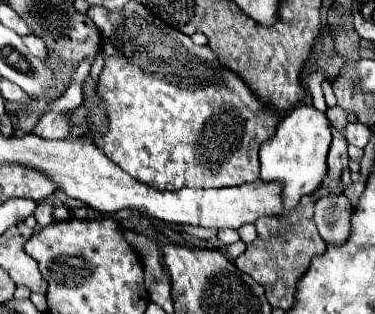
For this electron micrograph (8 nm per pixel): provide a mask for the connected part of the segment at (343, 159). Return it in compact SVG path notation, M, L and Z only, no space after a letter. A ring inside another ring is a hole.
M330 123L332 127L332 145L330 145L330 151L328 151L328 173L338 179L342 169L348 165L348 155L346 155L346 139L344 135Z

